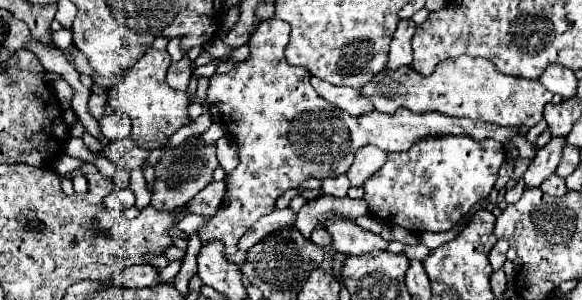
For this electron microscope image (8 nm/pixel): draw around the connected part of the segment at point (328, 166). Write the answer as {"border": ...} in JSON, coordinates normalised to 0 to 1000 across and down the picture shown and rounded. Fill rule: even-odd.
{"border":[[[478,60],[452,70],[430,127],[428,190],[392,243],[368,243],[354,297],[354,350],[375,357],[395,457],[409,490],[409,557],[392,577],[392,690],[371,710],[340,763],[347,810],[378,797],[388,857],[412,883],[423,837],[405,837],[405,810],[440,730],[460,717],[471,670],[495,630],[512,623],[533,590],[560,597],[595,577],[608,510],[625,483],[646,483],[660,503],[698,503],[711,470],[739,450],[808,450],[814,470],[852,463],[863,483],[880,477],[893,530],[918,537],[924,490],[883,423],[859,423],[811,397],[766,390],[756,377],[708,377],[684,363],[677,383],[629,377],[605,390],[577,350],[553,330],[533,283],[533,243],[522,223],[495,217],[488,167],[498,123],[498,83]]]}

